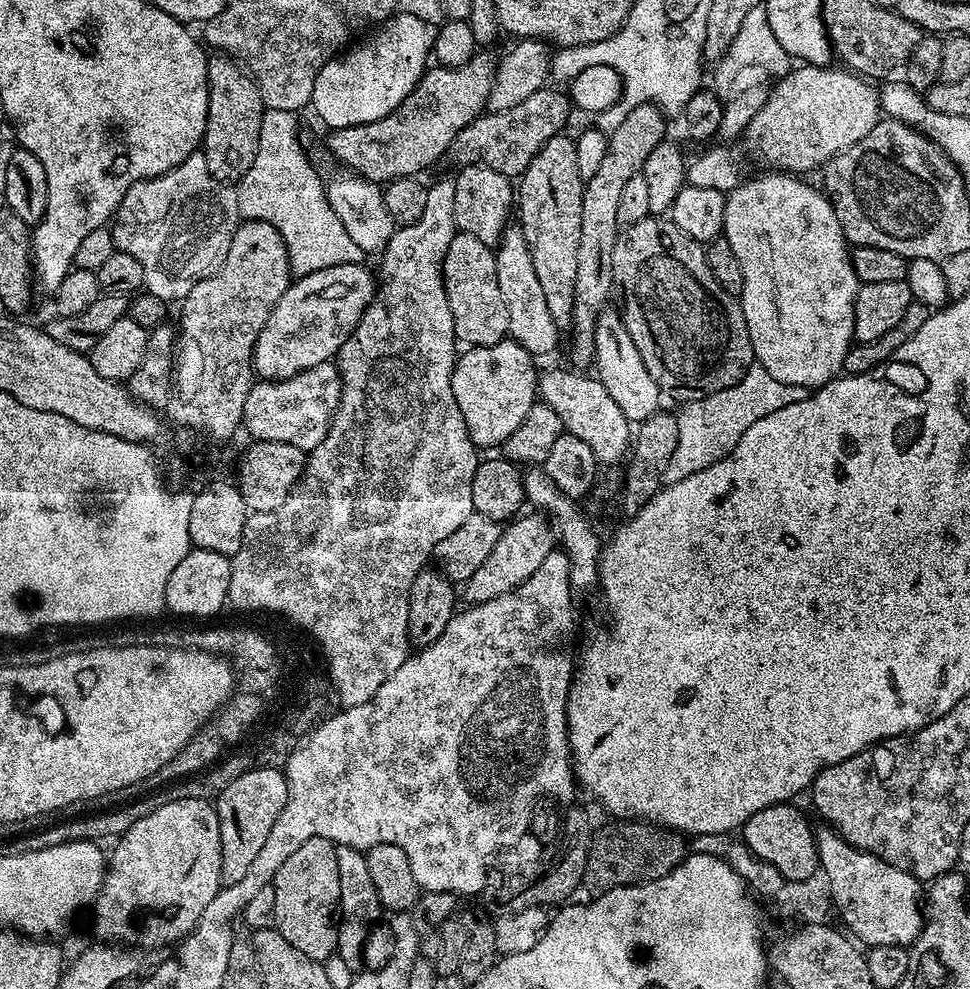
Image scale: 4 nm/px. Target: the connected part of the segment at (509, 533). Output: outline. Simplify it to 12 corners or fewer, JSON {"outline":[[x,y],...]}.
{"outline":[[543,515],[501,527],[486,562],[463,581],[475,606],[513,592],[557,547]]}

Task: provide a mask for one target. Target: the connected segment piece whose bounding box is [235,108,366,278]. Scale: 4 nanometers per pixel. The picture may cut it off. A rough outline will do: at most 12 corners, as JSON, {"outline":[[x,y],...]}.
{"outline":[[267,109],[235,185],[244,220],[282,234],[293,277],[358,264],[304,153],[297,113]]}

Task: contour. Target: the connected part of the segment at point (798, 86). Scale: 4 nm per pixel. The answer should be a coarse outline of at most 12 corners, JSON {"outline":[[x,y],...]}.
{"outline":[[796,66],[742,135],[765,169],[808,174],[880,123],[843,67]]}

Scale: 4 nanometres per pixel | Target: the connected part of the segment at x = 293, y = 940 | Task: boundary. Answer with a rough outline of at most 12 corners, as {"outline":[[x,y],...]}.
{"outline":[[315,836],[278,870],[273,925],[294,950],[336,951],[337,845]]}

